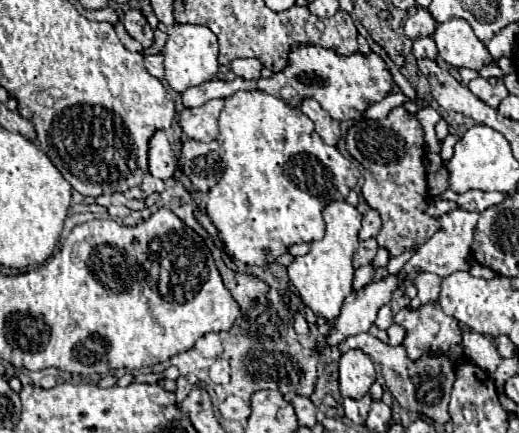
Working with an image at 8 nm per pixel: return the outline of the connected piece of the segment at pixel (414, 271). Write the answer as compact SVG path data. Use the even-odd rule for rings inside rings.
M462 208L450 210L444 216L440 216L440 224L442 230L436 232L422 248L418 248L418 252L404 264L404 268L400 270L402 280L416 280L418 274L422 272L434 272L440 278L456 272L456 270L468 270L466 258L470 254L470 246L472 246L472 238L474 238L474 228L478 224L478 212L468 212Z

